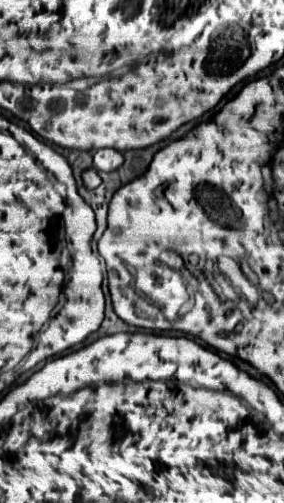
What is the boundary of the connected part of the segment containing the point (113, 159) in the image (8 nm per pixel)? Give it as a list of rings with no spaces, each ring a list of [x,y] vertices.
[[[100,149],[94,153],[94,167],[100,171],[116,171],[122,163],[124,157],[116,149]]]

